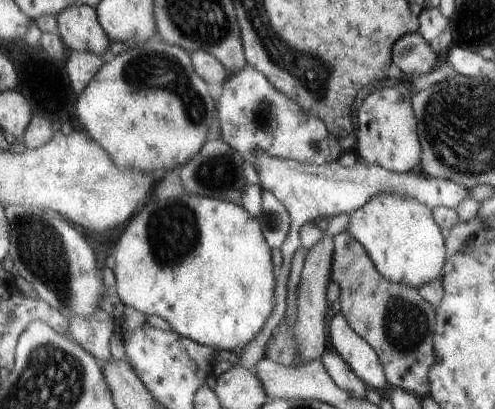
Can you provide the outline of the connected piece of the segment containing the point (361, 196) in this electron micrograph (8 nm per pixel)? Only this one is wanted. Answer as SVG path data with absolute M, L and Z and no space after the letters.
M259 152L255 160L255 168L262 190L270 192L280 200L288 210L290 216L290 231L286 241L280 245L283 262L277 269L276 289L274 289L275 305L272 313L267 317L262 331L249 341L240 351L240 365L255 373L255 365L264 357L265 345L273 329L284 318L287 308L287 281L290 274L291 262L296 250L301 246L300 230L305 223L318 223L331 219L340 213L351 214L361 208L371 197L379 193L398 194L408 196L426 204L431 210L438 206L456 209L462 200L468 198L468 190L461 185L444 178L431 178L419 170L410 172L393 172L378 164L367 164L362 159L355 165L343 168L340 162L330 162L322 165L302 164L296 160L283 160Z

